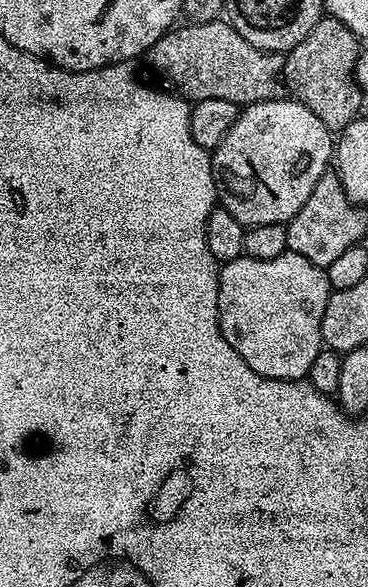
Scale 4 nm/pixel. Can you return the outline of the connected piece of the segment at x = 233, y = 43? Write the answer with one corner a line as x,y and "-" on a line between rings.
217,21
214,23
194,23
189,22
188,27
180,27
181,25
173,26
171,31
166,32
158,41
154,41
154,45
146,52
146,60
165,79
166,82
172,83
171,90
175,94
183,97
188,101
195,101
198,99
209,99
210,97
218,97
222,101
230,101
237,105
247,105
250,103
261,103
262,101
270,101
271,99
281,98
282,92
285,90
284,80
282,78
284,73
284,55
278,51
263,51
254,45
250,45
250,41
246,41
246,37
242,37
242,33
238,33
233,29
231,23
227,21

